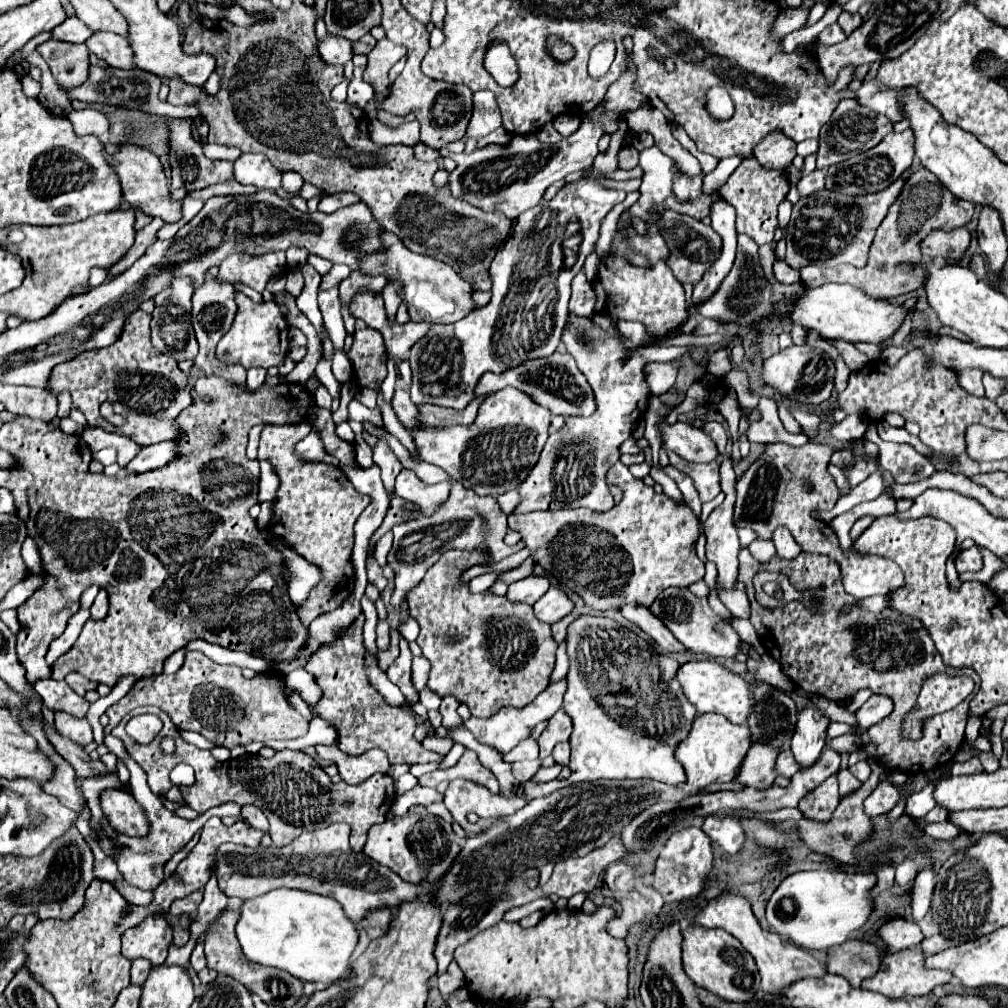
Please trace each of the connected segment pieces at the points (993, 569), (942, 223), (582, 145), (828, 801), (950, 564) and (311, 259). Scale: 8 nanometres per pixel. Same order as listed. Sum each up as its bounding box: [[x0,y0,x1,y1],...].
[[960,547,1006,583],[800,165,976,299],[448,65,650,221],[798,775,840,821],[946,555,961,589],[308,254,332,275]]

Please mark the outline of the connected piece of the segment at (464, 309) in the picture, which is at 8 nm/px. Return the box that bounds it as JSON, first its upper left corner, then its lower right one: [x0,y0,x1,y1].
[360,231,476,323]

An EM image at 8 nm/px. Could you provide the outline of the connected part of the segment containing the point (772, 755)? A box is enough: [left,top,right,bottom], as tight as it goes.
[734,743,778,789]

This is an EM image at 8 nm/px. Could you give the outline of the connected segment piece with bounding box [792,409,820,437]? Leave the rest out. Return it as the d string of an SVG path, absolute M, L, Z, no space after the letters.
M794 409L792 415L794 415L794 419L802 425L802 431L804 431L808 437L814 437L814 435L816 435L816 425L820 423L820 417L818 417L816 413Z

